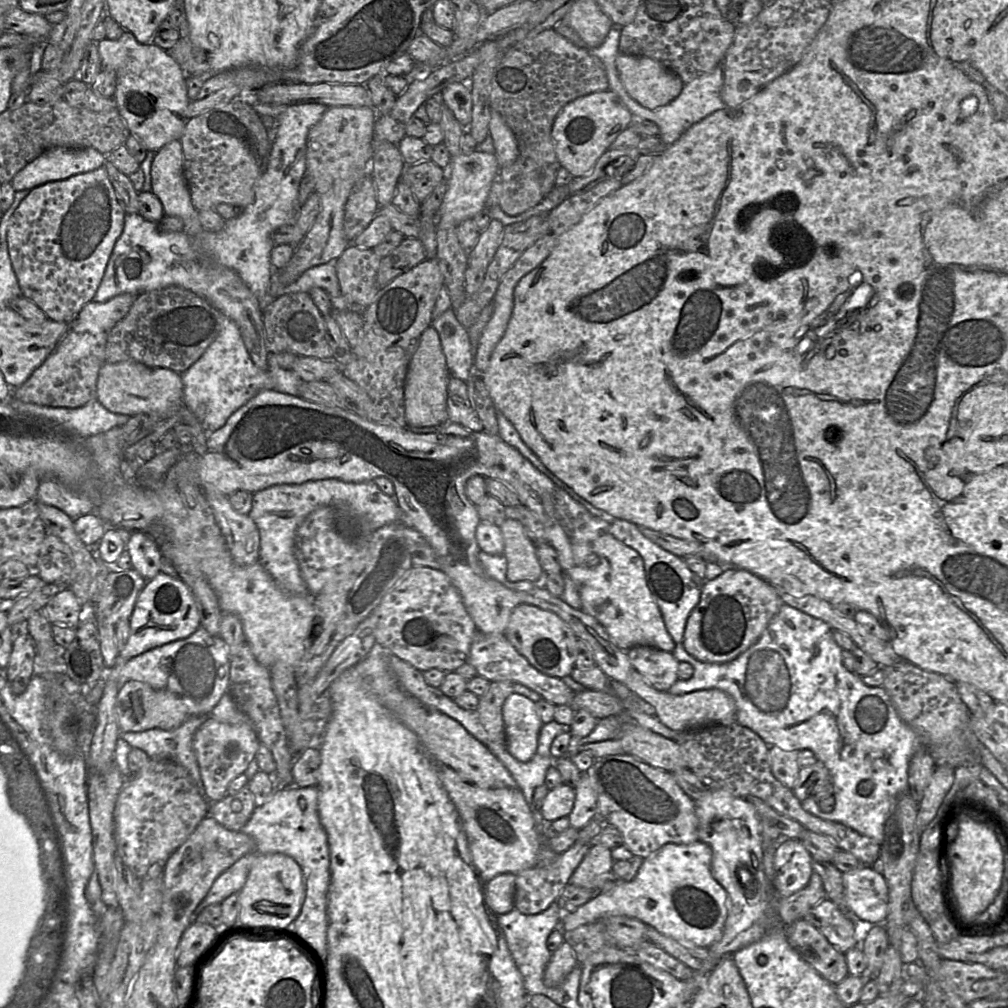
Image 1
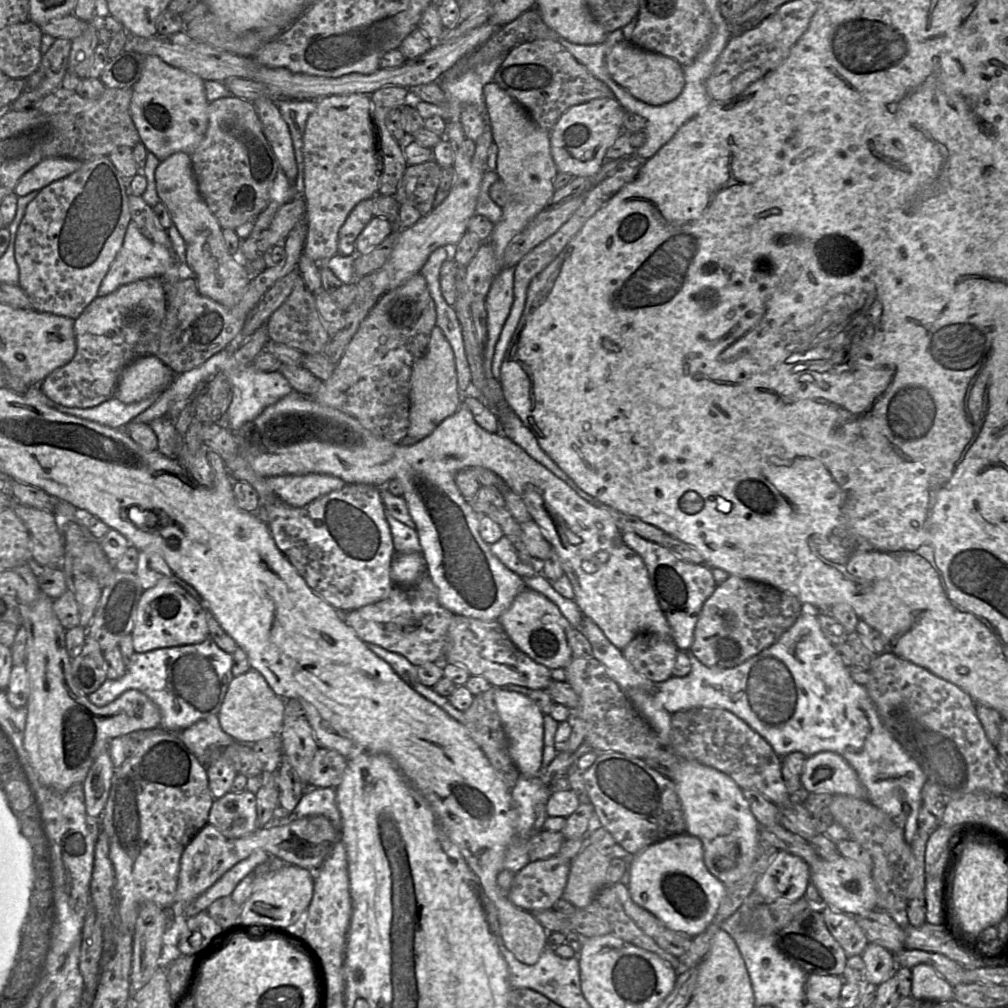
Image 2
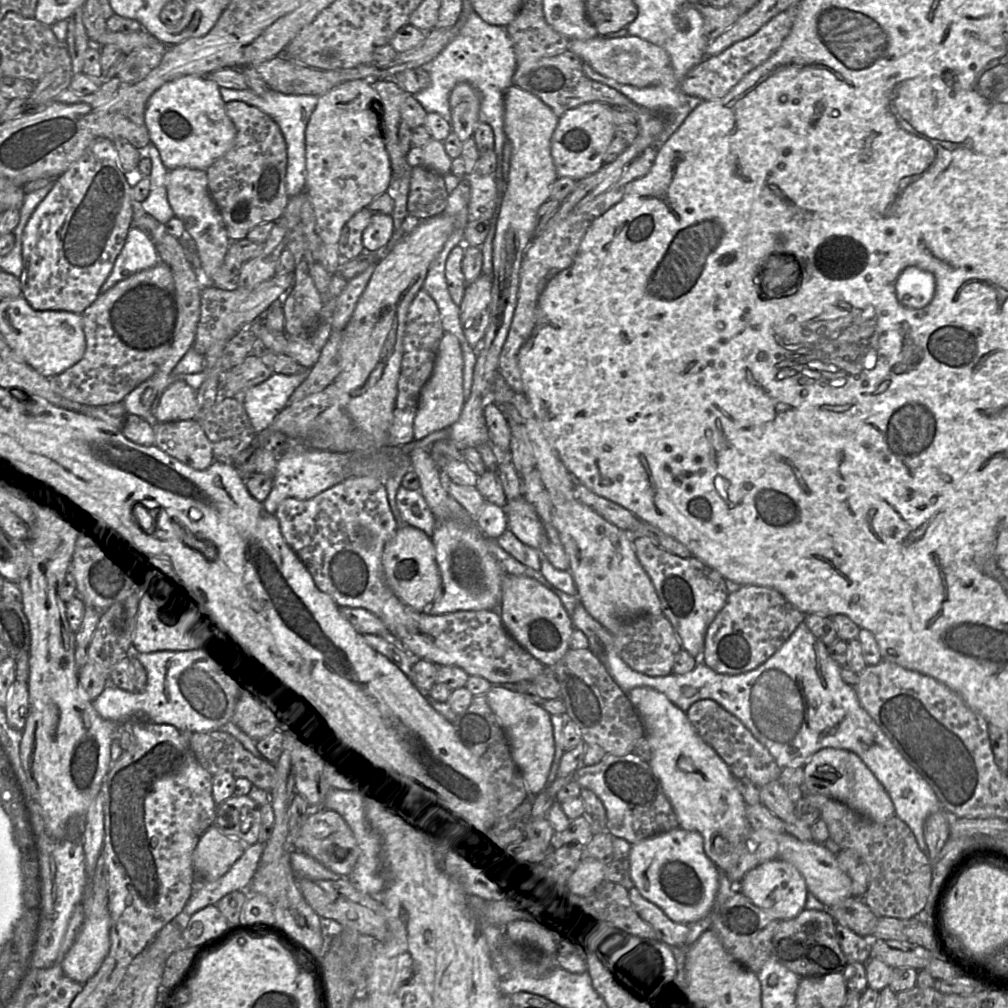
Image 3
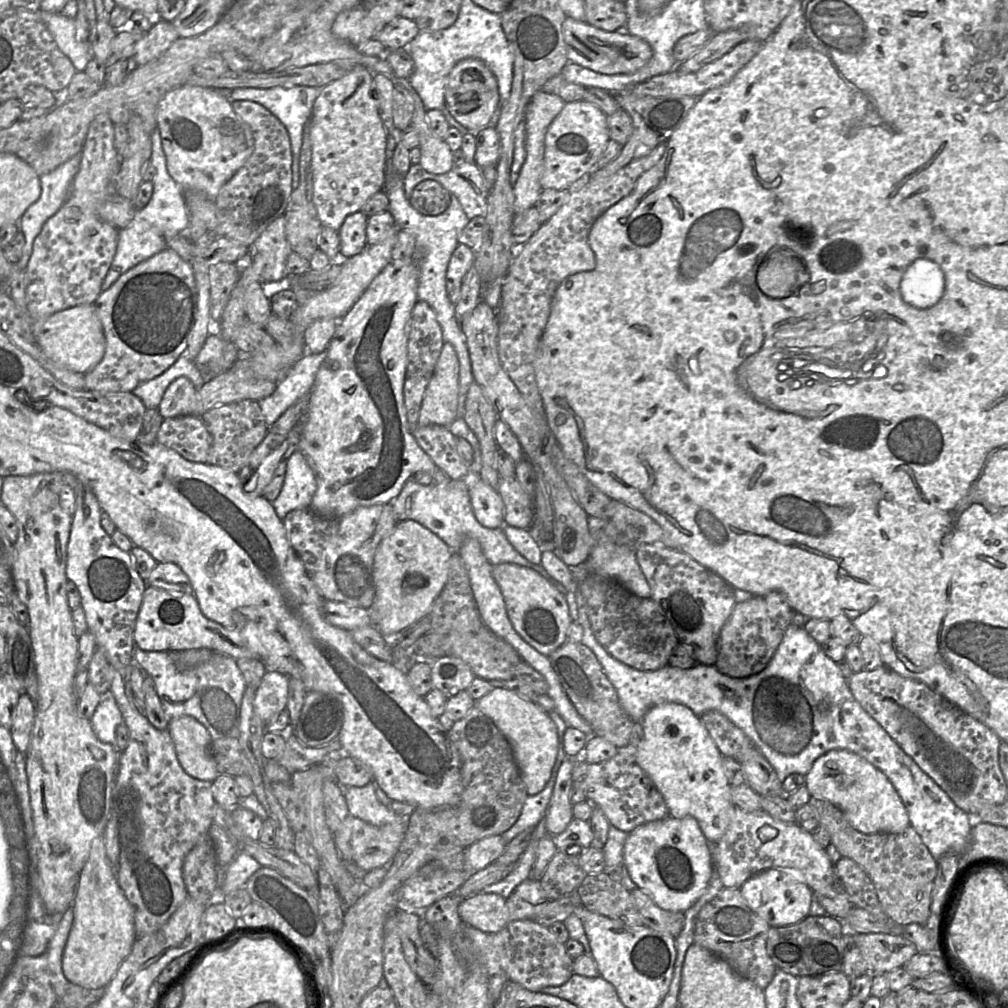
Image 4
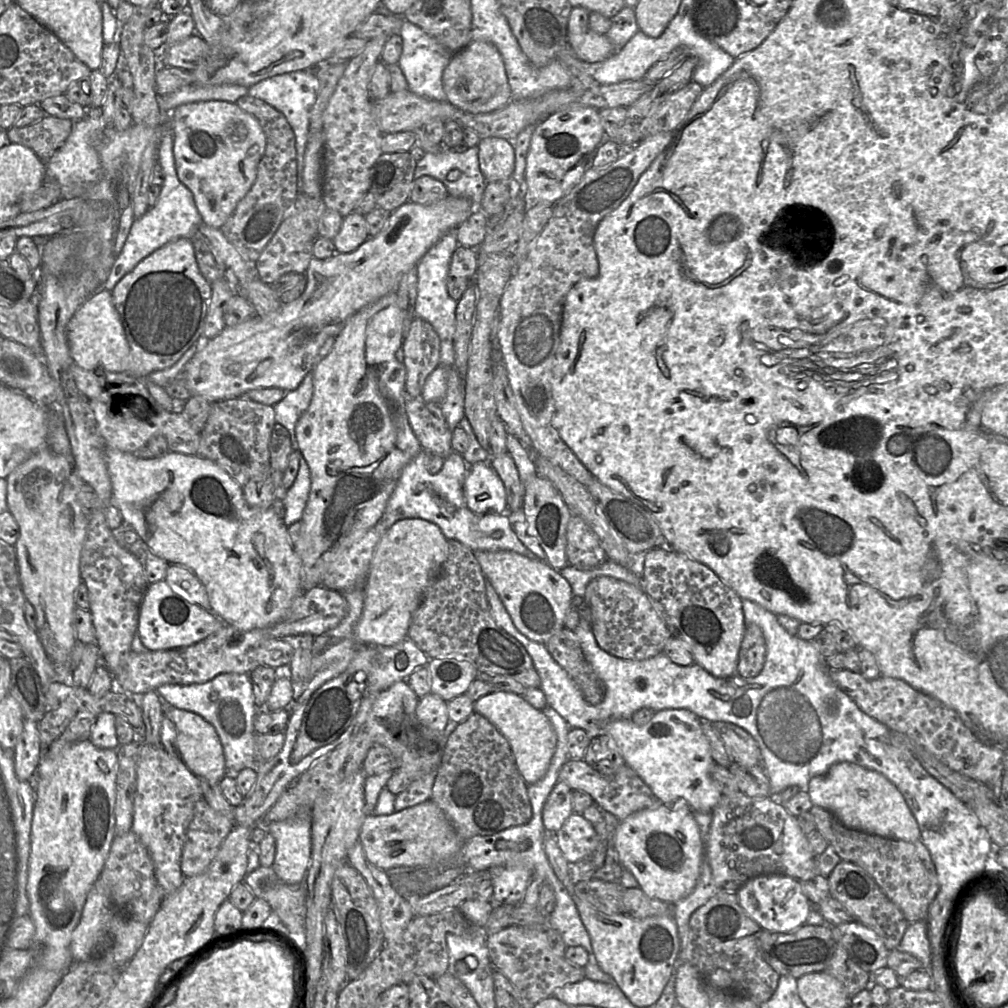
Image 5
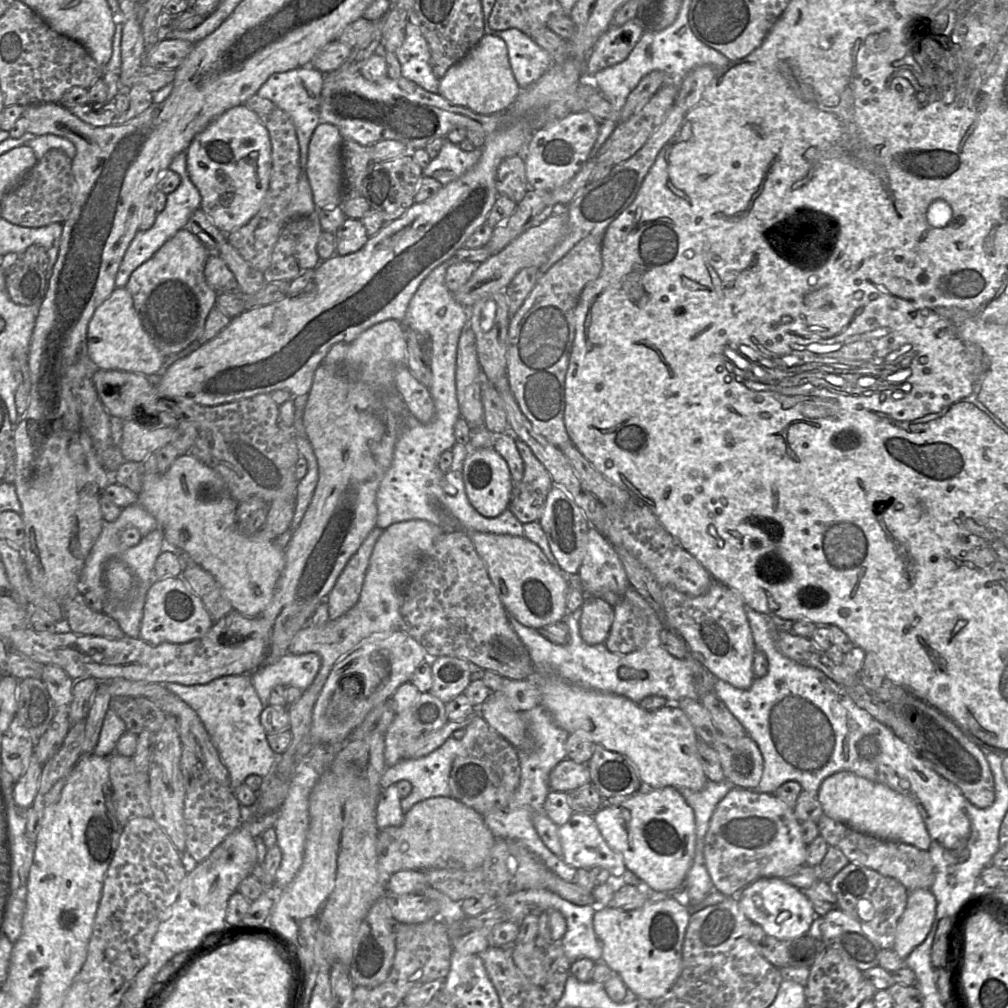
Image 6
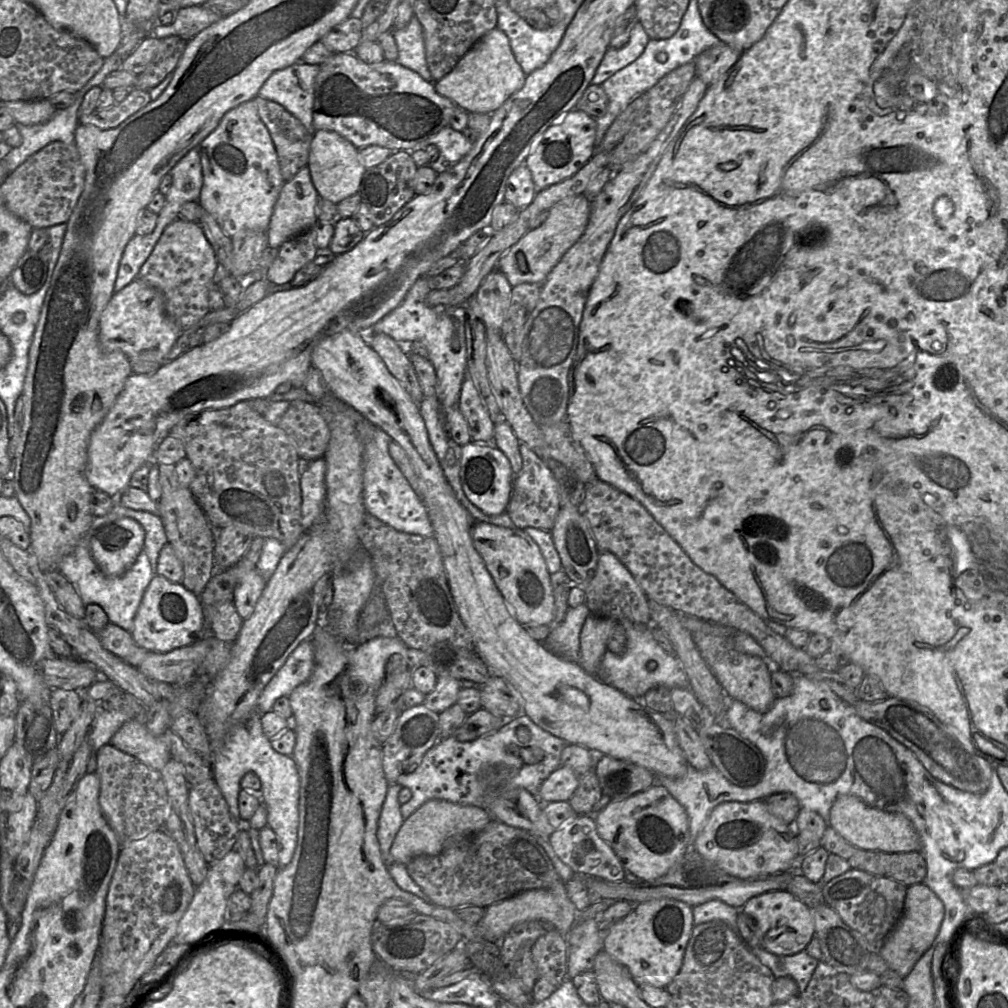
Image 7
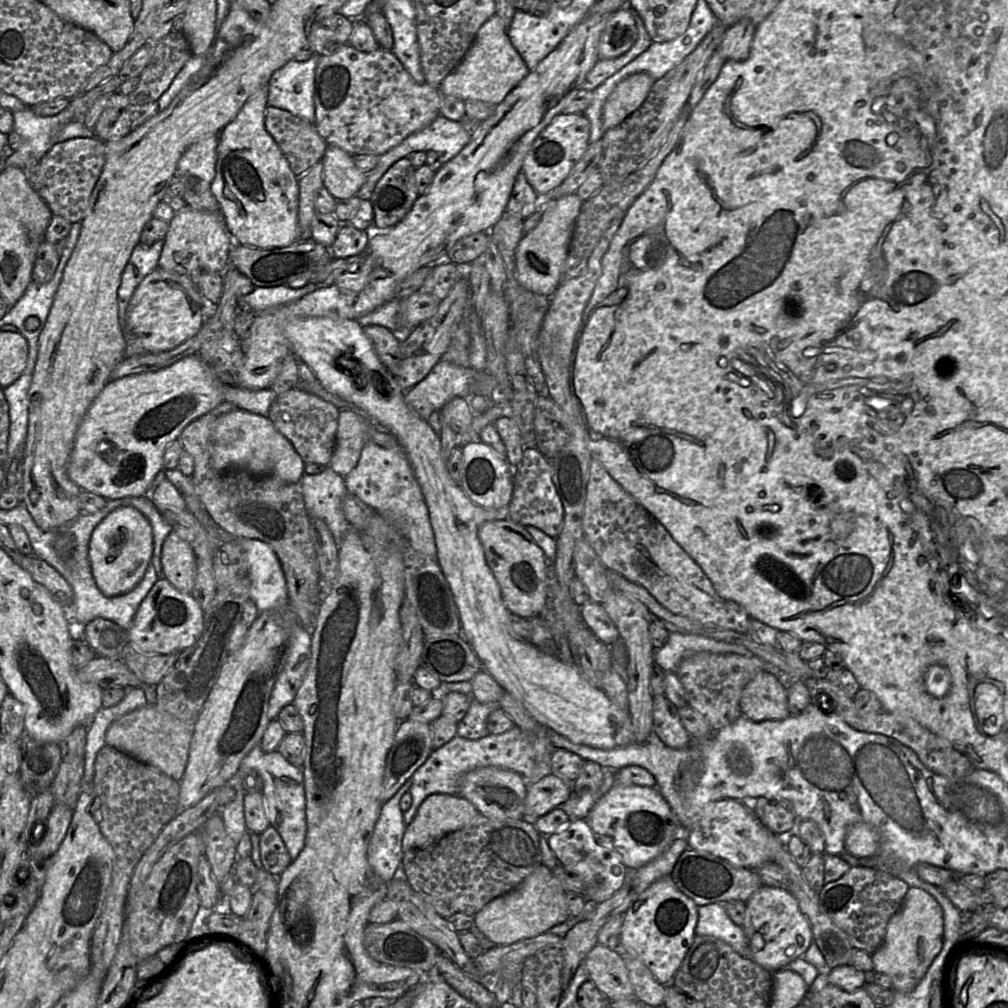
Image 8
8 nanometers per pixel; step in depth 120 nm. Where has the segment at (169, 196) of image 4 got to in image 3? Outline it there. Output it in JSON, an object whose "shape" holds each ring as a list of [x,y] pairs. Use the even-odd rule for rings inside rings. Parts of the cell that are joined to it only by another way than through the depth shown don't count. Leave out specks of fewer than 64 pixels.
{"shape":[[[152,142],[139,151],[142,155],[147,155],[152,162],[152,170],[149,176],[150,192],[148,197],[139,204],[139,208],[152,215],[160,223],[166,224],[174,217],[167,197],[166,180],[169,170],[164,166],[158,148]],[[131,226],[112,271],[100,288],[100,294],[133,274],[154,267],[159,262],[156,246],[150,236],[143,229]]]}

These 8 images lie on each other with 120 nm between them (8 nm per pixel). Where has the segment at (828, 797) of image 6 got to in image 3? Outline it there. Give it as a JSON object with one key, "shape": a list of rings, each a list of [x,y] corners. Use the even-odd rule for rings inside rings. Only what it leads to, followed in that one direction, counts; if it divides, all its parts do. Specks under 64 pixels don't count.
{"shape":[[[824,748],[815,753],[804,766],[803,786],[808,793],[838,800],[873,822],[895,816],[893,802],[883,785],[857,754],[845,749]]]}

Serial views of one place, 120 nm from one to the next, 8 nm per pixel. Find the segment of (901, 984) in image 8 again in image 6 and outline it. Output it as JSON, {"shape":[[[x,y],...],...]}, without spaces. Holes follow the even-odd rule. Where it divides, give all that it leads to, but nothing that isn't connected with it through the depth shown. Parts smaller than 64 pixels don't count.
{"shape":[[[930,889],[908,892],[905,909],[898,920],[893,950],[905,959],[930,932],[936,916],[936,898]]]}

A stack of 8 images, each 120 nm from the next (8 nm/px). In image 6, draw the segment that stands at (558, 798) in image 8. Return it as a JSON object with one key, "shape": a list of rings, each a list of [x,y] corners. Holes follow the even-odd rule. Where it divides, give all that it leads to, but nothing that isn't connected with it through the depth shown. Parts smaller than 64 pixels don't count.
{"shape":[[[565,758],[557,764],[549,775],[551,790],[569,793],[584,784],[591,782],[586,764],[577,763]]]}

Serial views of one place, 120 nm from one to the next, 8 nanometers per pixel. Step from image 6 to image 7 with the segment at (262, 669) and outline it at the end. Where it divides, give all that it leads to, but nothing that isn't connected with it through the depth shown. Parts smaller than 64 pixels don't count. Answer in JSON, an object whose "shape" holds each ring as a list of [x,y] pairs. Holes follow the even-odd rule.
{"shape":[[[310,639],[304,640],[289,655],[284,665],[264,688],[259,701],[261,714],[273,711],[273,704],[279,697],[289,696],[299,685],[307,681],[315,667],[315,656]]]}

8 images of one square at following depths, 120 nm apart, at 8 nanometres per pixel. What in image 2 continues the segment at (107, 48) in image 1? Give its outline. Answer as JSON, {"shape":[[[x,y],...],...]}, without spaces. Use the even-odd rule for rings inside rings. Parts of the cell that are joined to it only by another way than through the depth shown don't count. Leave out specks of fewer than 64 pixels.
{"shape":[[[146,55],[143,73],[132,90],[131,116],[148,151],[151,151],[160,161],[176,152],[186,152],[191,156],[203,139],[209,123],[210,102],[206,96],[205,80],[197,74],[168,64],[156,55]]]}

